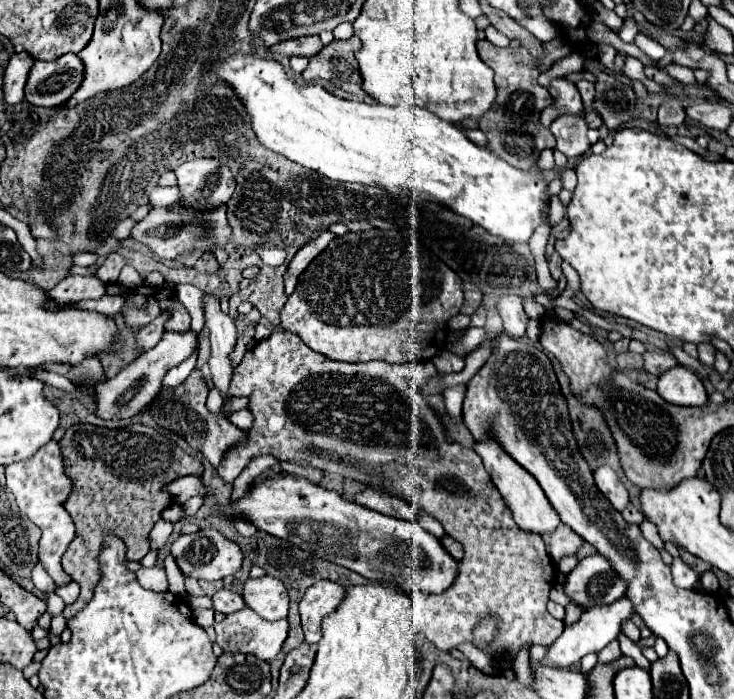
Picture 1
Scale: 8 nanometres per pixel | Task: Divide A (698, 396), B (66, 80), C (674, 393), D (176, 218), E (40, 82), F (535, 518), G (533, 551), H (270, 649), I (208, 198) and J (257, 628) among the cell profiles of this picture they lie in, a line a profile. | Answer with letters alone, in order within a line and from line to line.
A C
B E
D
F
G
H J
I

